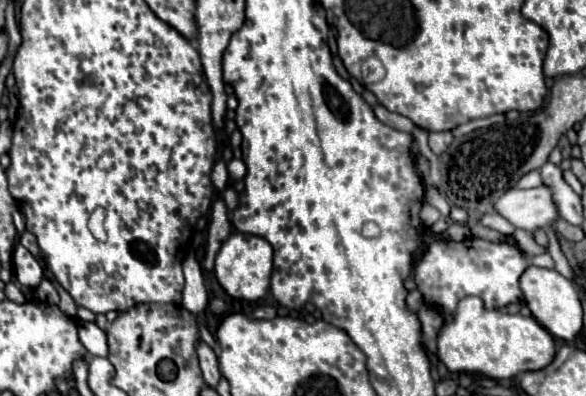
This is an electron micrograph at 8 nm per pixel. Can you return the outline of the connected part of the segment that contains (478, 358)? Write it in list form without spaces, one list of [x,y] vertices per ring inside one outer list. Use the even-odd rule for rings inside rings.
[[[479,297],[461,299],[455,313],[451,315],[451,321],[443,323],[443,327],[437,333],[437,357],[451,373],[481,373],[491,379],[509,379],[517,373],[537,371],[537,369],[549,365],[553,355],[555,355],[553,337],[533,317],[523,317],[519,313],[509,315],[509,313],[501,313],[497,309],[489,311],[489,309],[485,309],[485,305]]]

